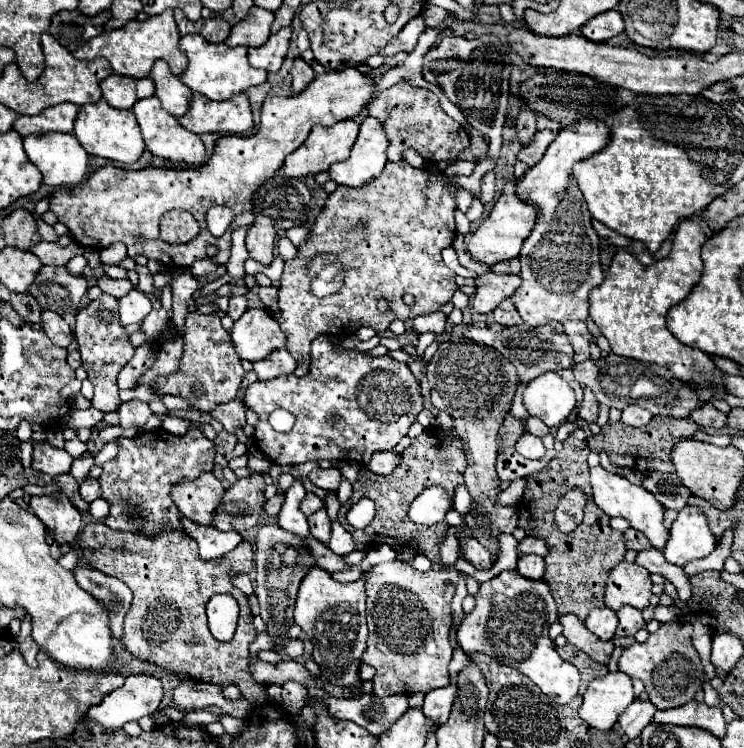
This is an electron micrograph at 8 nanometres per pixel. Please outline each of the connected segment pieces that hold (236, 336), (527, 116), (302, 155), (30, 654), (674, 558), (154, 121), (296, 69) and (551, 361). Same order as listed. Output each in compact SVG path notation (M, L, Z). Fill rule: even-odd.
M252 308L246 310L230 332L234 348L242 360L262 360L274 348L286 346L286 336L280 330L280 324L264 310Z
M520 110L516 120L516 134L522 144L528 144L536 134L536 114L532 110Z
M342 120L334 126L316 126L304 144L284 160L284 174L304 178L328 170L332 164L348 158L348 152L358 136L354 120Z
M29 615L21 622L20 632L16 641L19 644L19 651L22 654L25 662L35 668L38 665L37 654L40 650L39 646L31 637L32 621Z
M684 506L670 528L664 556L670 564L684 566L694 558L706 558L716 546L716 538L708 528L704 512L696 506Z
M156 96L152 98L144 98L144 100L138 100L132 108L138 124L140 124L140 130L142 130L142 138L146 142L146 148L158 156L158 158L164 158L164 160L170 160L174 164L192 164L192 166L200 166L204 164L206 156L204 156L204 144L200 140L200 136L196 136L194 132L188 132L186 128L180 126L180 122L170 116L162 106L160 106L160 100Z
M302 58L294 60L294 66L292 66L290 74L292 74L292 90L294 92L302 92L316 76L314 70L310 68L310 64L306 64Z
M556 322L546 324L544 328L532 328L528 324L510 326L498 334L494 334L490 328L468 326L468 328L464 328L464 338L498 350L504 358L508 358L516 366L522 382L530 382L548 370L564 370L564 368L574 366L572 364L572 344L568 344L568 336L564 336L564 330Z

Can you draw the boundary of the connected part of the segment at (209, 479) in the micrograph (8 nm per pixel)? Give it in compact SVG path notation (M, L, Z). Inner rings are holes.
M204 474L194 482L172 488L172 500L184 518L196 524L212 526L214 512L224 496L224 486L214 474Z

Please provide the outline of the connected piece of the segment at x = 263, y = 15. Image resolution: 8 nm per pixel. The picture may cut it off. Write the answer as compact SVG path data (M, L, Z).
M252 6L246 18L242 18L240 22L232 26L230 36L226 38L226 44L228 46L262 46L270 36L272 20L274 20L272 12Z

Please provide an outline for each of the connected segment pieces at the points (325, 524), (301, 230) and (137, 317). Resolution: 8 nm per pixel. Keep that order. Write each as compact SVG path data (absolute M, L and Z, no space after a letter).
M320 508L312 516L308 516L308 522L310 522L310 536L322 544L328 544L328 540L330 540L330 518L324 512L324 508Z
M292 227L286 231L286 237L298 247L308 237L309 230L306 227Z
M136 288L132 292L128 292L124 298L120 298L120 322L124 326L142 322L150 314L150 310L152 310L150 298Z

